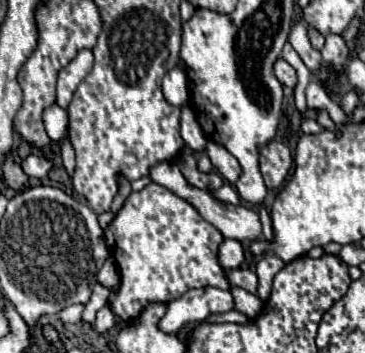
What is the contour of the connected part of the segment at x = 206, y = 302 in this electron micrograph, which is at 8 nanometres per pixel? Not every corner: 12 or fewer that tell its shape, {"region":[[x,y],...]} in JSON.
{"region":[[195,288],[167,304],[159,330],[235,308],[229,290]]}

